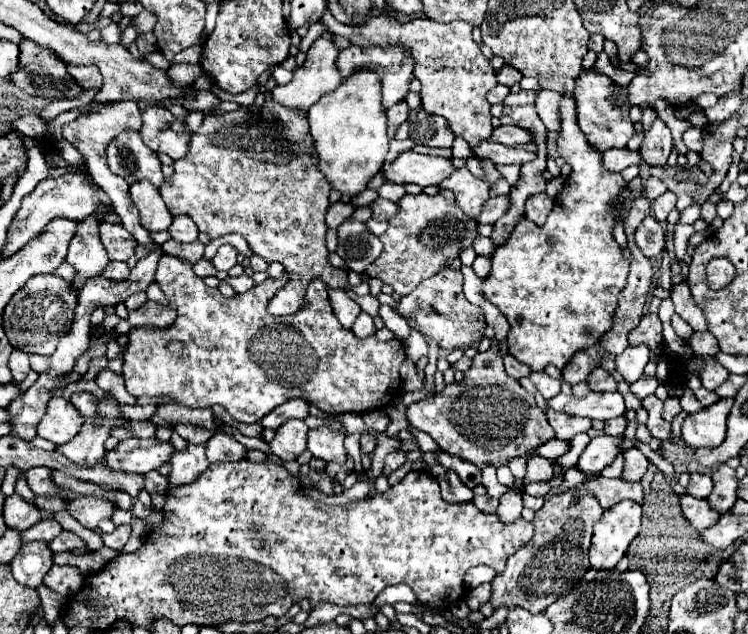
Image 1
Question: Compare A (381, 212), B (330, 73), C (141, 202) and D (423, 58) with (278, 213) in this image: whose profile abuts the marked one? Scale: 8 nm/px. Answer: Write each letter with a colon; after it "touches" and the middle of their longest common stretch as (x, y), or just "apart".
A: apart
B: touches (288, 108)
C: touches (165, 203)
D: apart

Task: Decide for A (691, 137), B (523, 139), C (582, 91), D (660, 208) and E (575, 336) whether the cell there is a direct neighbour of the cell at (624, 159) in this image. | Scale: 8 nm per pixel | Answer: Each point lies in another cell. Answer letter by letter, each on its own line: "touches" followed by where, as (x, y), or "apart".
A: apart
B: apart
C: touches (613, 148)
D: apart
E: touches (607, 169)

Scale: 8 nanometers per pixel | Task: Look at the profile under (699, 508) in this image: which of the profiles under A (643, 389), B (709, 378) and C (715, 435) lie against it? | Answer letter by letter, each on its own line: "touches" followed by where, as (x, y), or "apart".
A: apart
B: apart
C: apart

